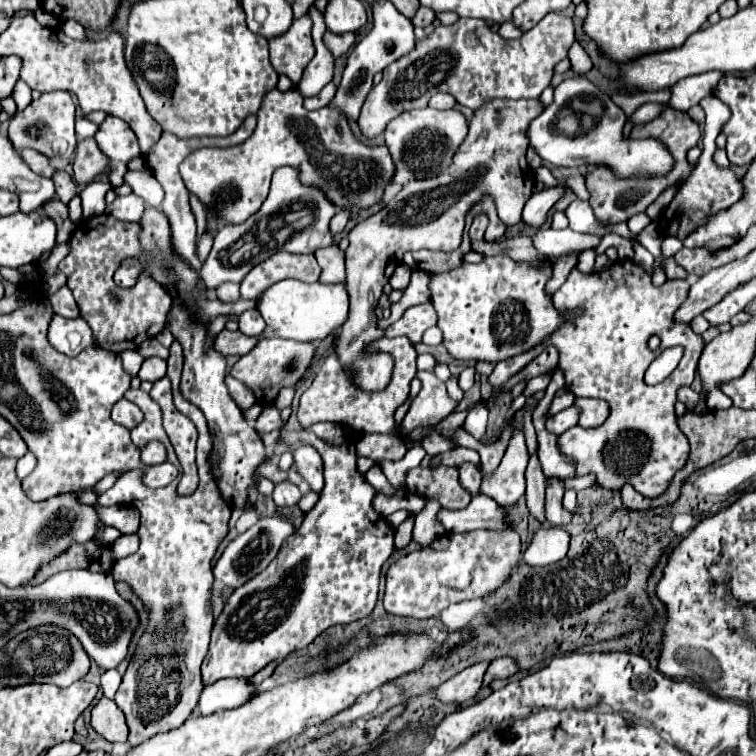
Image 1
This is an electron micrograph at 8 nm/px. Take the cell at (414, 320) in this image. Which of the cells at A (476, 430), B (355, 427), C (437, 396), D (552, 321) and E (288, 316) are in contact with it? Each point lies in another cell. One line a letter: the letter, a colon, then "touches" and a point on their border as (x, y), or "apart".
A: apart
B: touches (401, 335)
C: apart
D: touches (435, 311)
E: apart

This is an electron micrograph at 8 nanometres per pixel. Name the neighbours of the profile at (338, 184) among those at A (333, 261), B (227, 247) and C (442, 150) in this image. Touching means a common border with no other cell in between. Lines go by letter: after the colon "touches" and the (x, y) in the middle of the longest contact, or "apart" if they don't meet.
A: apart
B: touches (270, 187)
C: touches (391, 158)

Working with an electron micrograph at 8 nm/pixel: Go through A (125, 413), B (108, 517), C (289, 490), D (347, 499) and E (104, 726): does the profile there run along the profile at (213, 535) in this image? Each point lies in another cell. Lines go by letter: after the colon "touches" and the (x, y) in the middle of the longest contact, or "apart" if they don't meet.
A: touches (139, 409)
B: touches (124, 505)
C: apart
D: touches (205, 655)
E: touches (124, 718)

